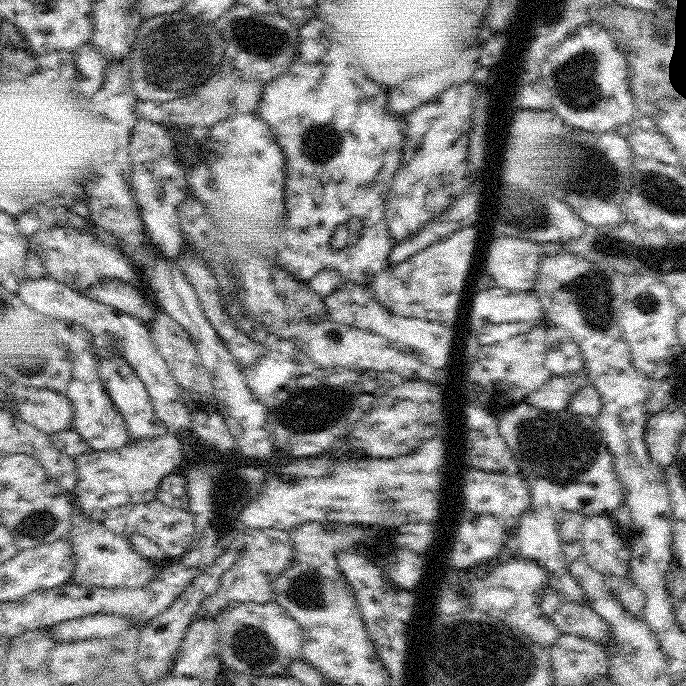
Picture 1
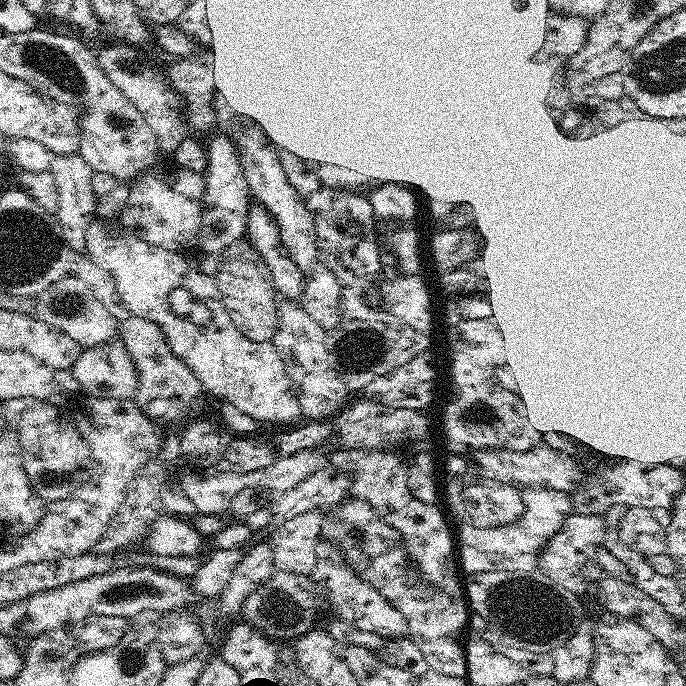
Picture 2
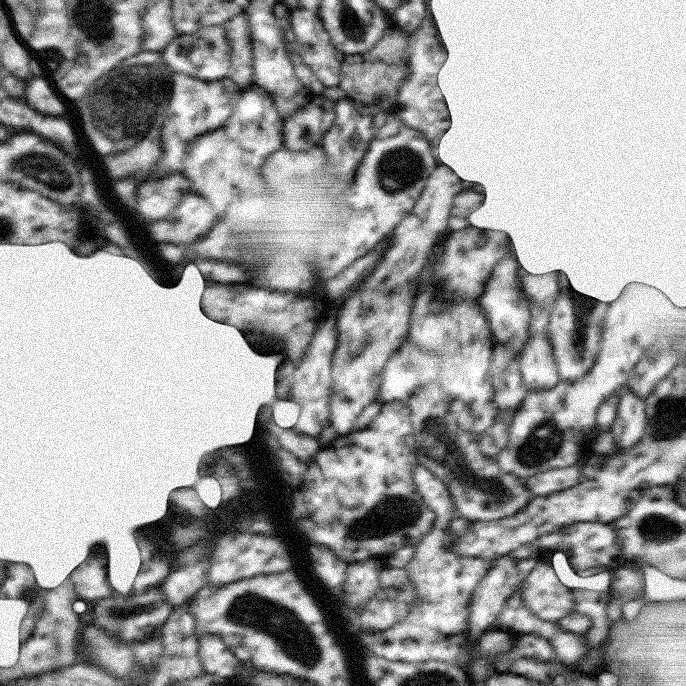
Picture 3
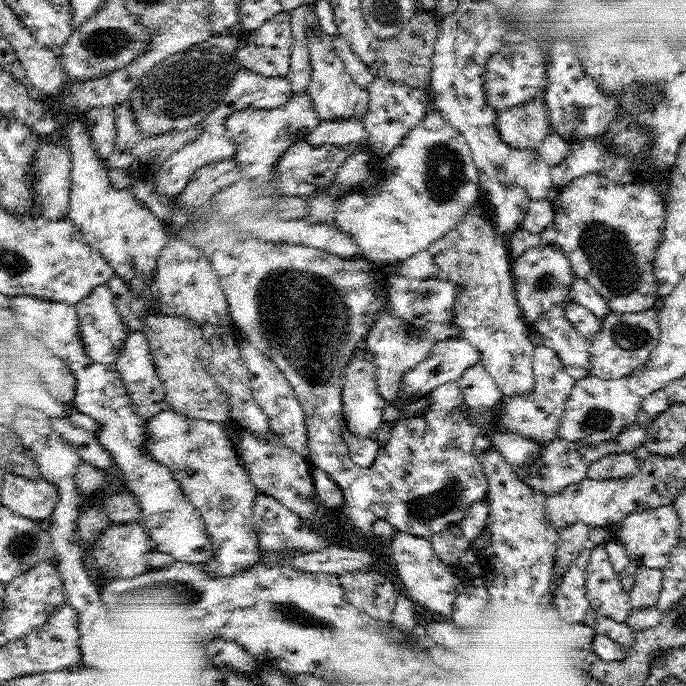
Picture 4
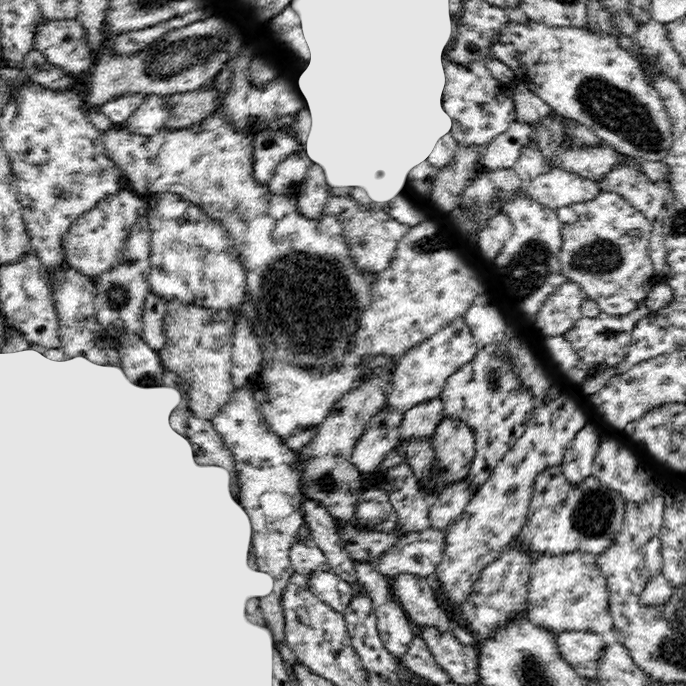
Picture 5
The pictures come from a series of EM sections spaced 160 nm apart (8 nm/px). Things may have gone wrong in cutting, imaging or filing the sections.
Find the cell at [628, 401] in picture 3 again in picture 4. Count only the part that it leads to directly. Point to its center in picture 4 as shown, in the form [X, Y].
[679, 425]

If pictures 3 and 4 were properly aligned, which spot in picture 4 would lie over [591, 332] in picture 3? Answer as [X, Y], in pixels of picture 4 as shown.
[638, 358]

